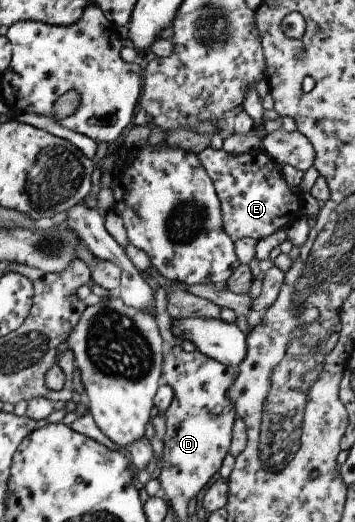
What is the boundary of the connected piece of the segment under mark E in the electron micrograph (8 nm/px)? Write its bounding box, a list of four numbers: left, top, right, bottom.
[198,147,303,242]

